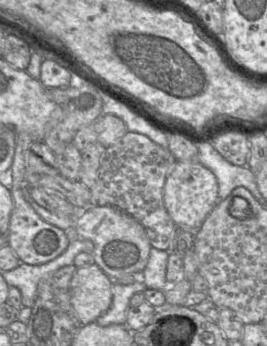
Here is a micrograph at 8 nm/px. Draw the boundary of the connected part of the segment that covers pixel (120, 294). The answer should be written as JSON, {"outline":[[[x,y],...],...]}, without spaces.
{"outline":[[[142,280],[130,285],[113,282],[112,303],[110,308],[95,321],[100,326],[112,324],[126,324],[127,313],[130,308],[130,299],[134,294],[142,293],[147,289]]]}

